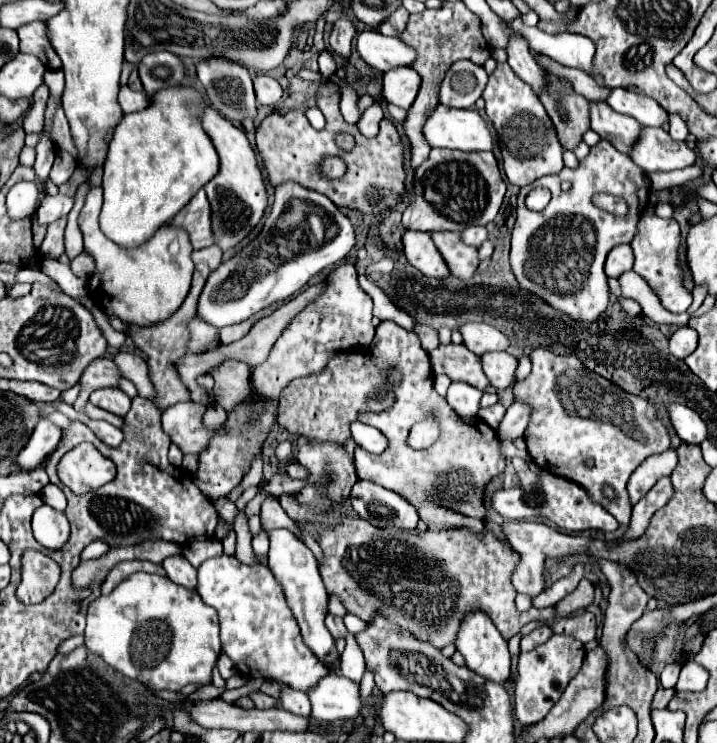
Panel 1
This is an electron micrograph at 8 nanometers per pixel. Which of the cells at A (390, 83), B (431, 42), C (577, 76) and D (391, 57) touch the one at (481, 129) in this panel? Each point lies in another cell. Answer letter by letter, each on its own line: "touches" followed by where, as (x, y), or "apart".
A: apart
B: touches (423, 126)
C: apart
D: apart

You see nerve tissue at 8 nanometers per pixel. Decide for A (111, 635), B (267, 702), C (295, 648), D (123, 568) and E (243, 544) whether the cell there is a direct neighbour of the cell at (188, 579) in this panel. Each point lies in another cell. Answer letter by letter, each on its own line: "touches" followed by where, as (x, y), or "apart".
A: touches (178, 583)
B: apart
C: touches (196, 578)
D: touches (164, 569)
E: apart

